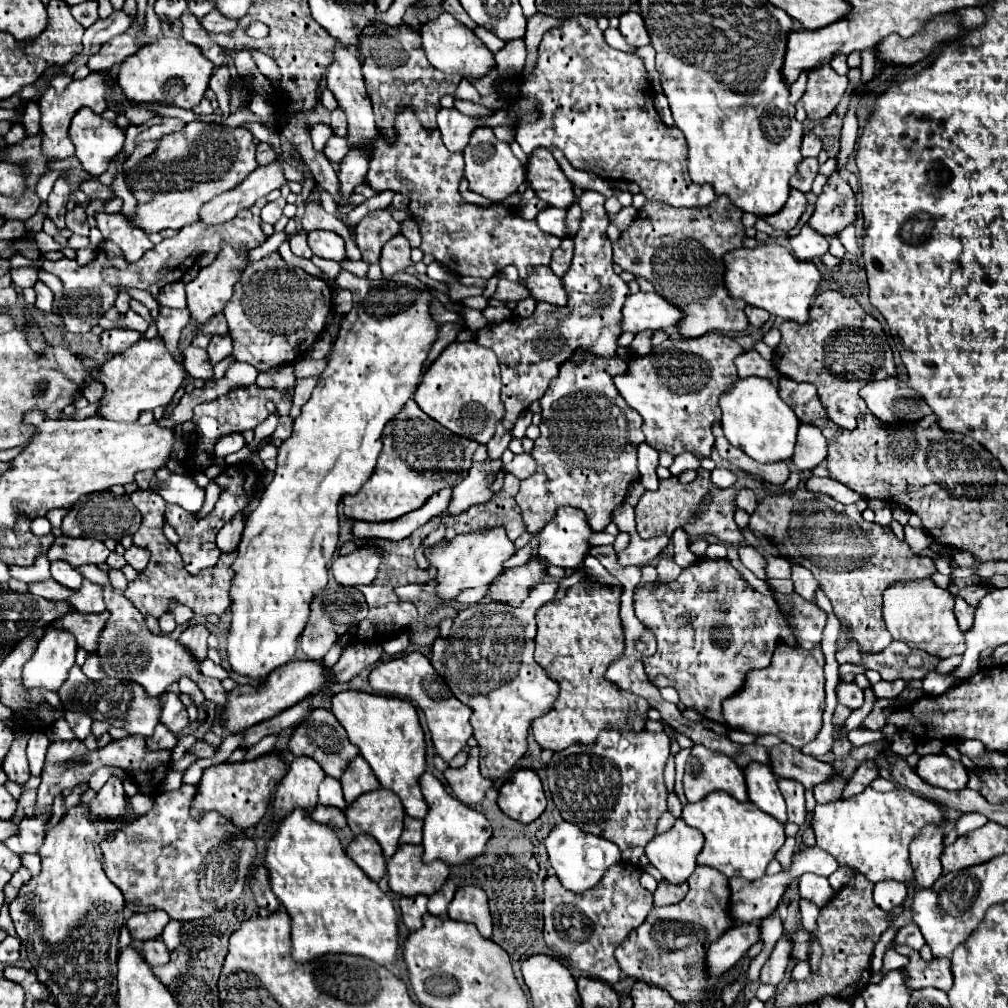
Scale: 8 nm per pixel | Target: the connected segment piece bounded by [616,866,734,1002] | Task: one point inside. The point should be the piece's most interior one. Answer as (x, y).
(668, 950)

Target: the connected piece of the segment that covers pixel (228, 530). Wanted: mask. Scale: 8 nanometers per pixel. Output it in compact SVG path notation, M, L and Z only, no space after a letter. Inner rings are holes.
M238 514L238 516L234 516L234 518L218 532L216 544L218 544L218 548L220 548L224 554L236 552L238 542L240 542L240 534L242 534L242 528L244 528L244 520L242 520L242 514Z

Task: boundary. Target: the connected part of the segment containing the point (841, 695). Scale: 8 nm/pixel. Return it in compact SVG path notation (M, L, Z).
M838 682L836 694L838 694L838 704L844 704L852 710L860 708L864 702L864 692L854 682Z

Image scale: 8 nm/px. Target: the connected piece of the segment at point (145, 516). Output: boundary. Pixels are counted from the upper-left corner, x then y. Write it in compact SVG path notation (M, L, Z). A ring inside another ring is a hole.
M136 490L134 494L130 494L130 500L142 514L142 524L140 524L138 532L132 536L132 542L136 546L142 546L142 548L150 550L150 562L138 574L138 578L128 584L124 596L144 616L152 614L154 618L160 618L166 612L164 594L166 594L166 602L168 600L178 600L198 616L208 616L208 614L220 616L222 612L226 612L226 608L230 606L230 596L228 594L230 594L232 578L196 578L188 570L184 570L182 556L178 554L176 546L170 544L168 538L162 532L162 526L164 526L164 516L162 516L164 514L164 500L158 496L158 492L154 492L154 490Z

